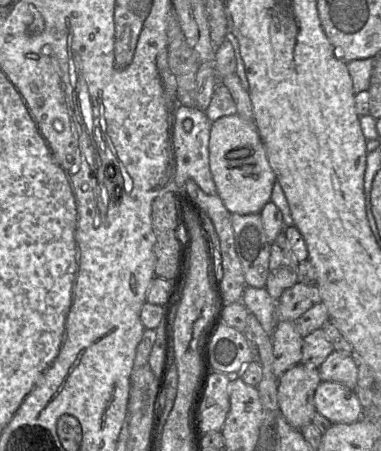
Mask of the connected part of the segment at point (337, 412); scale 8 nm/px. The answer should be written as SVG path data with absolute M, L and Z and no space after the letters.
M322 381L315 391L314 404L316 411L333 424L352 424L363 416L355 392L336 382Z

